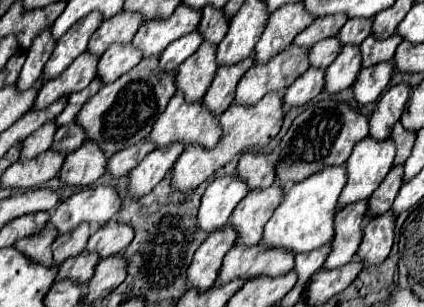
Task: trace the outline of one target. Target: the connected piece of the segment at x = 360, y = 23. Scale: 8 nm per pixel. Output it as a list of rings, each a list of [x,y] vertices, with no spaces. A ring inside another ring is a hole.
[[[352,17],[346,21],[346,25],[340,29],[338,37],[340,41],[346,45],[346,43],[352,43],[352,45],[360,45],[370,33],[372,33],[372,17],[368,19],[362,19],[362,17]]]

